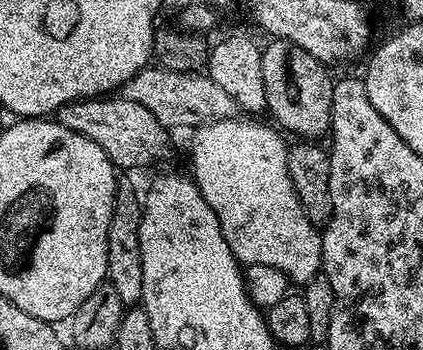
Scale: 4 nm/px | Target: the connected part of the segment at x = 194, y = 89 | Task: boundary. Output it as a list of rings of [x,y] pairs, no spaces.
[[[159,64],[147,65],[146,69],[136,72],[120,88],[121,97],[132,100],[136,104],[144,104],[152,116],[161,126],[173,128],[173,126],[190,126],[197,128],[205,126],[207,122],[233,118],[239,113],[240,107],[220,84],[210,79],[209,73],[184,71],[170,71]]]

